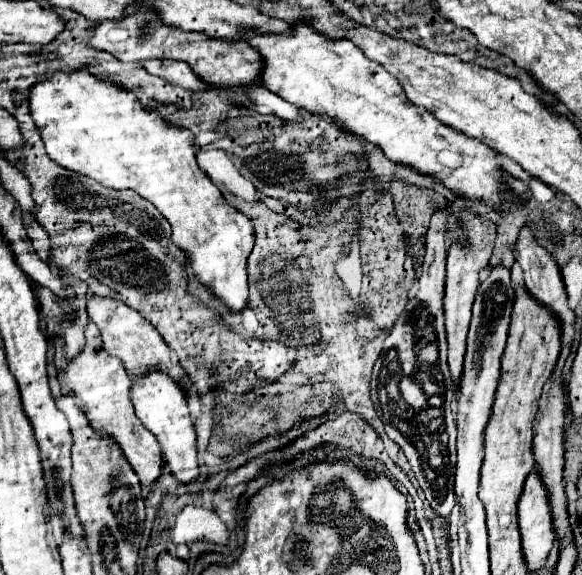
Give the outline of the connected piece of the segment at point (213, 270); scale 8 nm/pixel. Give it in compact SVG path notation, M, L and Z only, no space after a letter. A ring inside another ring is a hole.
M87 71L75 73L55 73L53 79L39 81L31 87L31 117L41 133L47 153L53 161L65 169L87 175L101 185L113 189L131 189L143 199L151 201L159 213L173 227L173 243L179 245L191 259L193 273L199 281L209 285L209 289L233 311L241 311L247 305L247 257L255 245L253 223L243 213L233 209L213 185L213 181L199 169L193 147L193 133L167 123L157 111L145 109L139 99L109 81L97 79Z

